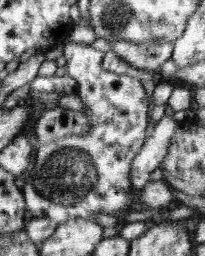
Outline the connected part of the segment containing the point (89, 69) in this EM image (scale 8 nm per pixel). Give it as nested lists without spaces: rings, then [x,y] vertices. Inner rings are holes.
[[[68,38],[68,40],[66,40],[60,47],[63,50],[64,57],[67,61],[67,75],[71,78],[75,78],[77,82],[77,88],[74,89],[74,92],[80,96],[81,101],[83,101],[86,105],[85,112],[83,113],[85,113],[85,115],[87,115],[87,119],[89,119],[89,132],[87,132],[85,136],[65,136],[65,138],[59,138],[59,140],[47,142],[44,146],[37,148],[35,156],[33,156],[33,160],[31,160],[31,170],[29,170],[29,172],[25,172],[25,184],[23,184],[23,188],[19,188],[21,189],[23,199],[25,199],[25,212],[27,212],[28,220],[39,218],[55,221],[60,224],[71,219],[94,220],[95,215],[97,215],[98,212],[107,212],[109,215],[115,215],[116,212],[119,212],[119,210],[136,208],[137,194],[133,189],[131,180],[129,180],[129,171],[131,170],[131,161],[133,161],[133,157],[137,155],[137,151],[139,151],[139,149],[143,146],[145,140],[145,129],[148,124],[147,113],[149,112],[149,98],[147,97],[147,92],[145,91],[143,85],[139,82],[139,79],[127,75],[107,72],[107,70],[105,70],[102,66],[104,53],[91,47],[91,45],[79,44],[73,39]]]

